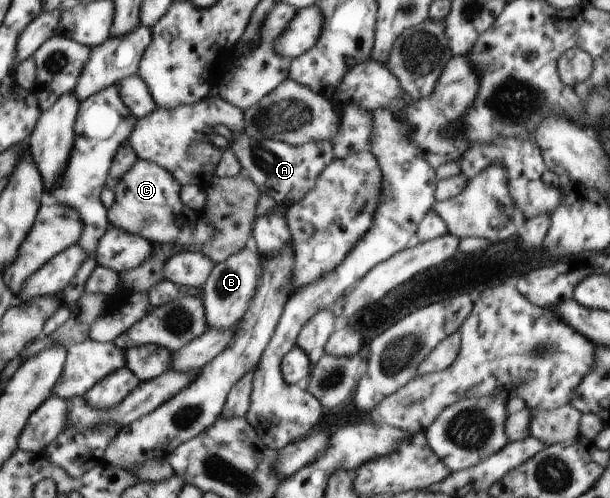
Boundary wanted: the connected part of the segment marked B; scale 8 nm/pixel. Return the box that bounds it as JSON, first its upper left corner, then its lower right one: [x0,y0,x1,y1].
[201,245,262,329]

